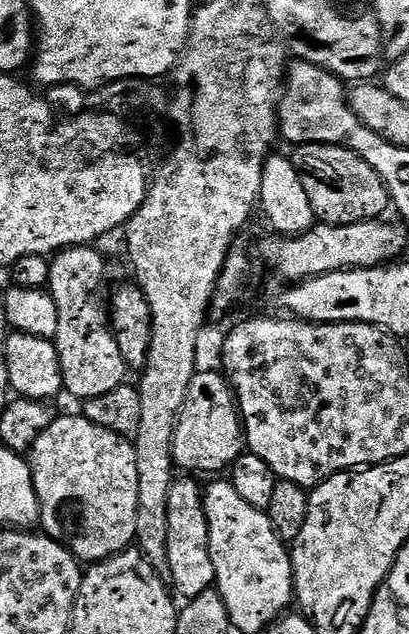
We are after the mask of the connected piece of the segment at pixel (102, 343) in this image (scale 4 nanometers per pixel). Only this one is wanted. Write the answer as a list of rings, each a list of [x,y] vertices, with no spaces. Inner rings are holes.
[[[94,246],[63,248],[50,260],[51,276],[48,291],[60,313],[60,330],[56,330],[53,341],[58,348],[62,386],[79,402],[100,398],[100,394],[108,394],[108,390],[116,390],[116,386],[123,384],[128,375],[126,363],[120,354],[120,346],[116,346],[114,330],[110,326],[108,288],[106,292],[106,260],[96,249],[97,247]]]

